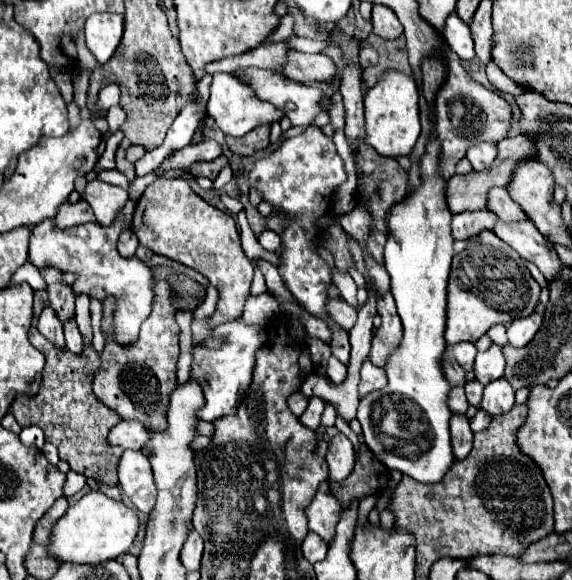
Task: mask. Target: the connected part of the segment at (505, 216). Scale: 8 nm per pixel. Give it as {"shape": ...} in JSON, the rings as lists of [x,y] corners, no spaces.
{"shape":[[[495,187],[489,191],[487,207],[495,211],[495,215],[505,223],[515,223],[517,219],[529,219],[525,211],[521,211],[521,207],[511,199],[507,189],[501,189],[501,187]]]}

